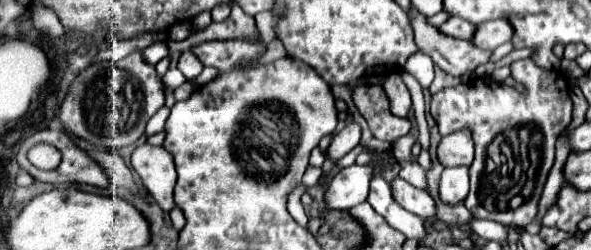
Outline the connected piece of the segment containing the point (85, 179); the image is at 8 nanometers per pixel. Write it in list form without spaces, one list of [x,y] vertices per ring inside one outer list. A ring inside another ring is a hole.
[[[45,128],[45,130],[37,130],[33,136],[29,136],[29,138],[23,142],[21,150],[17,152],[17,162],[19,162],[19,166],[21,166],[23,170],[27,170],[27,172],[29,172],[35,180],[39,180],[39,182],[51,182],[51,184],[77,182],[77,184],[89,184],[89,186],[97,186],[97,188],[109,188],[109,186],[111,186],[111,180],[109,180],[107,172],[103,170],[103,166],[99,166],[93,158],[89,158],[89,156],[85,154],[85,150],[81,150],[79,146],[75,146],[75,142],[73,142],[65,132],[59,132],[59,130]],[[35,144],[51,144],[51,146],[55,146],[55,148],[61,152],[61,164],[59,164],[55,170],[49,170],[49,172],[35,168],[35,166],[27,160],[27,152],[29,152],[29,148],[33,148]]]

